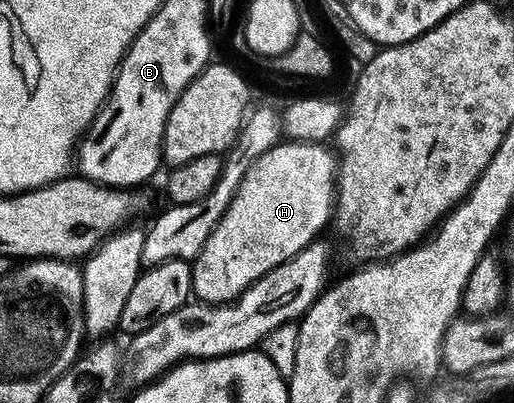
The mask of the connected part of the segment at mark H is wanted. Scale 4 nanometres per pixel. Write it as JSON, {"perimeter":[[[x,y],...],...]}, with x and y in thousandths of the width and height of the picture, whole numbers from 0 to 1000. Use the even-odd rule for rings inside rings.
{"perimeter":[[[556,347],[521,370],[519,377],[473,434],[434,543],[411,573],[395,623],[374,648],[374,734],[387,747],[420,752],[455,747],[471,722],[488,712],[519,672],[543,663],[558,643],[589,623],[626,586],[625,566],[642,556],[652,529],[652,462],[656,454],[658,392],[646,367],[607,350]]]}

